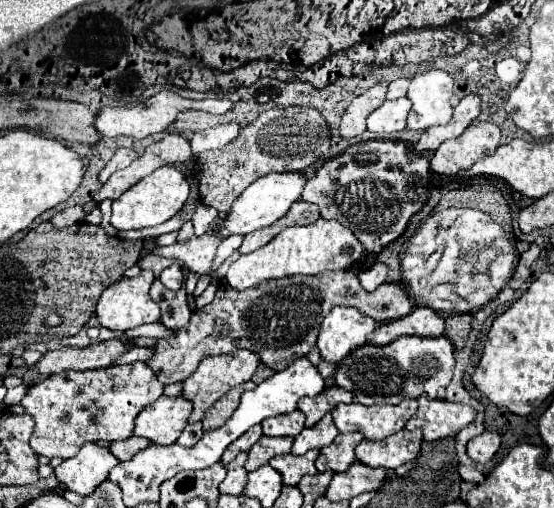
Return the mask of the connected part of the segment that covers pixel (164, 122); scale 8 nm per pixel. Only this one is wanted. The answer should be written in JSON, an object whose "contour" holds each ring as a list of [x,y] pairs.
{"contour":[[[159,91],[153,97],[149,97],[145,103],[135,103],[131,107],[109,107],[103,105],[99,113],[95,115],[95,129],[105,135],[105,137],[119,137],[119,135],[129,135],[135,139],[143,139],[147,135],[165,131],[177,117],[177,113],[187,111],[187,109],[203,109],[207,113],[225,113],[233,107],[231,101],[225,99],[185,99],[173,91]]]}

